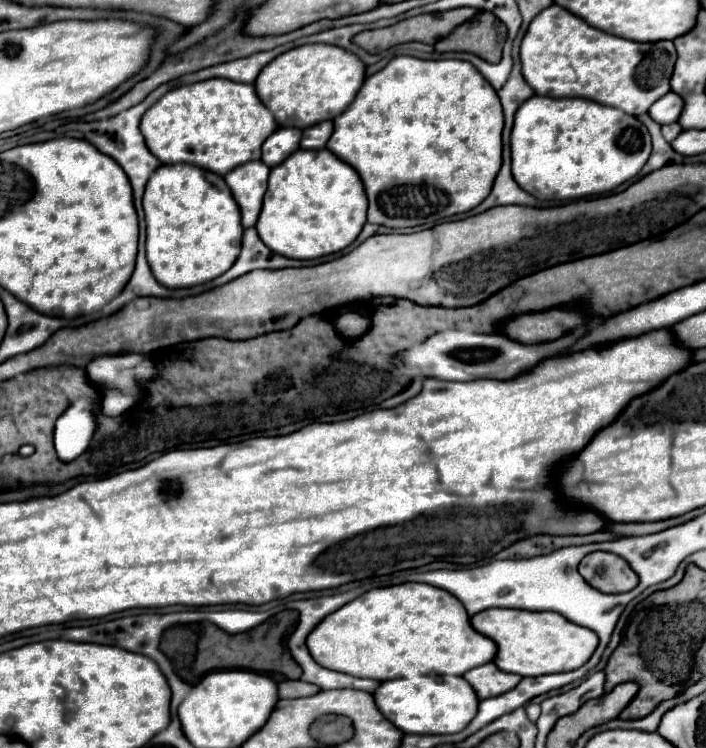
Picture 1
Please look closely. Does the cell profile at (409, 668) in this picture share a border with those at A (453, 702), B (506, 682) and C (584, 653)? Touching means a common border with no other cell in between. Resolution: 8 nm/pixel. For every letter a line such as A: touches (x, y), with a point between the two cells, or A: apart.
A: touches (404, 677)
B: touches (477, 666)
C: touches (485, 636)

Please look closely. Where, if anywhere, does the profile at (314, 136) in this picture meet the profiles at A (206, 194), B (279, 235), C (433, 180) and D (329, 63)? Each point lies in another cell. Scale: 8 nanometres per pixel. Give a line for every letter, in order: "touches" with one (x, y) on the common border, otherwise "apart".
A: apart
B: touches (312, 149)
C: touches (331, 134)
D: touches (316, 123)

